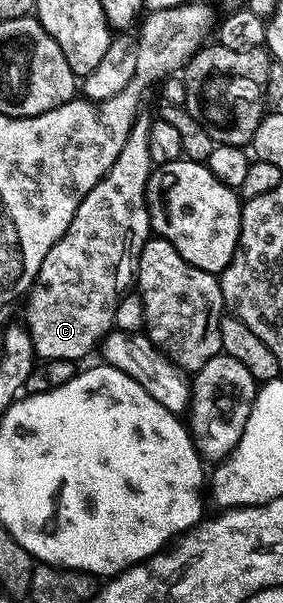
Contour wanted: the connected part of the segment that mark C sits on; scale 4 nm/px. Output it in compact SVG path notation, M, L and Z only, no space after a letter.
M136 122L131 127L129 138L125 142L125 146L121 146L121 154L117 154L117 162L113 162L113 166L101 178L101 182L97 182L97 186L93 186L93 190L89 190L89 194L81 202L81 206L77 206L77 214L73 214L73 222L69 222L69 230L64 234L57 243L49 250L49 254L45 254L45 262L41 262L41 270L37 274L35 283L31 286L31 291L26 293L27 309L21 317L22 323L27 329L29 338L33 342L33 350L36 357L40 361L49 360L73 360L82 361L82 356L87 356L91 351L100 347L101 341L108 332L115 328L115 311L119 305L119 297L121 289L119 289L119 276L123 280L134 281L139 271L139 255L141 250L147 244L149 237L152 235L151 219L149 218L149 210L147 209L147 183L151 177L151 169L153 165L149 158L149 134L147 133L147 124Z

